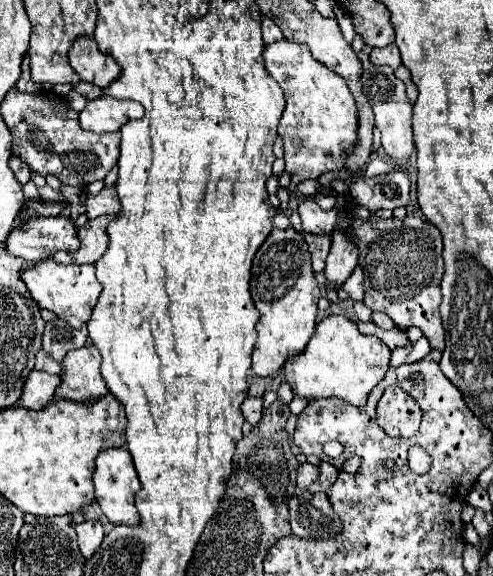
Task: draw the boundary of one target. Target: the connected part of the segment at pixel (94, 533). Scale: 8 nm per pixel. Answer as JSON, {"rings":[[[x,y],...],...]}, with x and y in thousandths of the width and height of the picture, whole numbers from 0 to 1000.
{"rings":[[[170,903],[154,913],[154,927],[158,927],[158,951],[166,965],[183,972],[199,955],[199,948],[207,944],[207,934],[211,934],[207,910],[199,903]]]}

